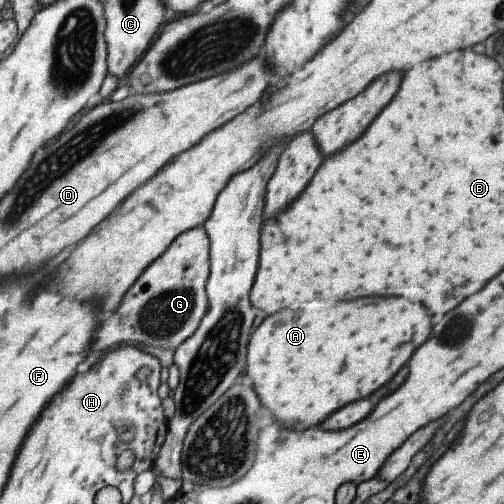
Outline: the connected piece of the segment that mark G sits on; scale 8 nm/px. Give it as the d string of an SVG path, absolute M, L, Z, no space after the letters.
M193 228L177 236L121 298L119 308L97 326L89 352L101 352L117 342L135 342L164 349L177 348L196 331L205 314L205 283L209 276L208 236L203 228Z

